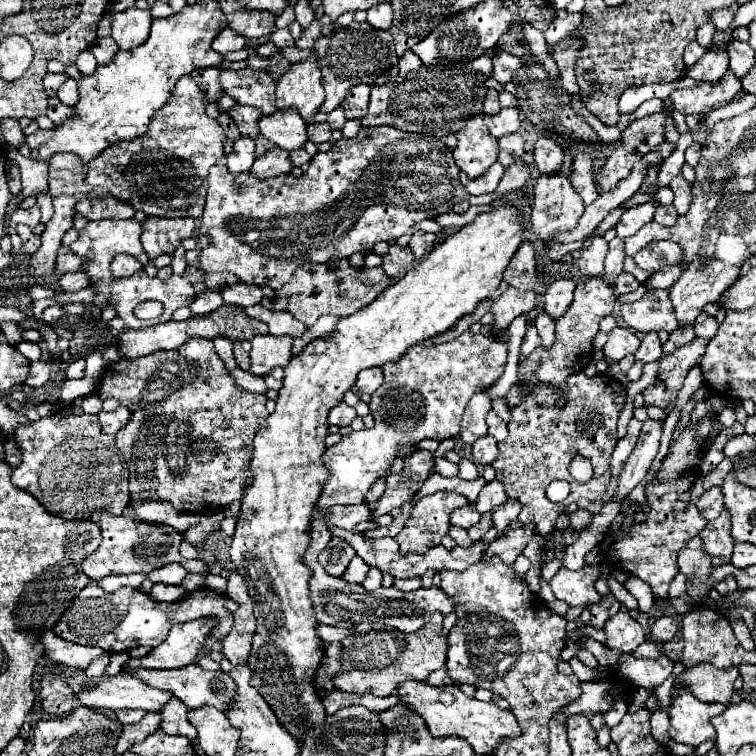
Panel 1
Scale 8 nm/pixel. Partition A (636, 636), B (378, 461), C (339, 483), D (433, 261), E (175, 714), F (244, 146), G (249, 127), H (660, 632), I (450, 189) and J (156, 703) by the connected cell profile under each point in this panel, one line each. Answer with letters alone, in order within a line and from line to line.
A
B C
D
E
F
G
H
I
J

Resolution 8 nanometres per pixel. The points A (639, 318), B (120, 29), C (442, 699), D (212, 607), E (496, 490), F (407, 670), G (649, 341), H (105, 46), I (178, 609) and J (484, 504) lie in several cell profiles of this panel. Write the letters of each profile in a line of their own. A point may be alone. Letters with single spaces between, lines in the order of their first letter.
A
B
C
D I
E J
F
G
H

